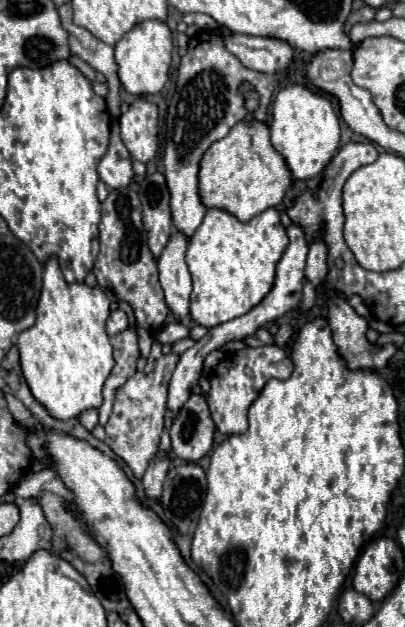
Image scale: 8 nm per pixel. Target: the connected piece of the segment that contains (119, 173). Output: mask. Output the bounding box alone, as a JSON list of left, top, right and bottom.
[98,122,134,188]

